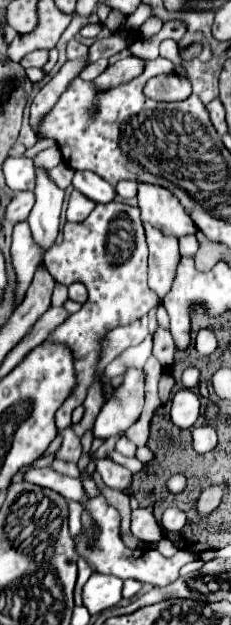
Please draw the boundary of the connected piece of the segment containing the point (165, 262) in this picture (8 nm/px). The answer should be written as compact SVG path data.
M144 223L144 229L149 245L148 286L159 297L163 297L169 291L169 285L173 283L173 273L179 261L179 243L177 237L163 235L159 229L148 223Z

